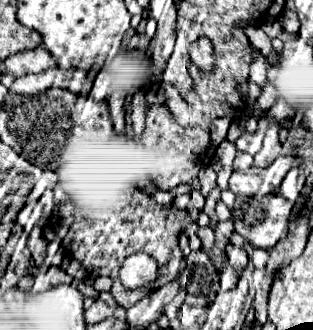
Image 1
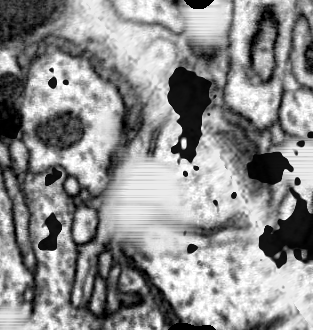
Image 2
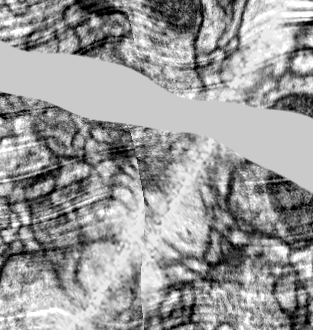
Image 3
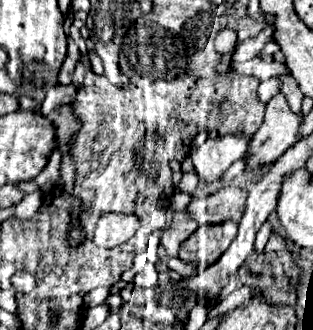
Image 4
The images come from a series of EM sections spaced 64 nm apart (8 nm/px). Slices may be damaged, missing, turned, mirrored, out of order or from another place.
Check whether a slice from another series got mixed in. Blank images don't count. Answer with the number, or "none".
2

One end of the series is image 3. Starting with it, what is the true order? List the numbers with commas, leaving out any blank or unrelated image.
3, 1, 4

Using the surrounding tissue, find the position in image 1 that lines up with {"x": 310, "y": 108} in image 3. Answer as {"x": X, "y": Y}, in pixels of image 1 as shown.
{"x": 36, "y": 103}

